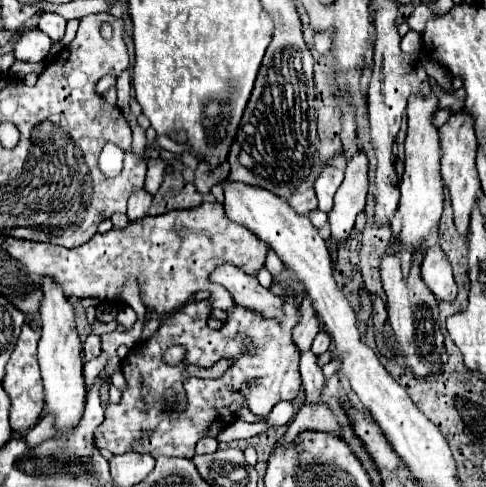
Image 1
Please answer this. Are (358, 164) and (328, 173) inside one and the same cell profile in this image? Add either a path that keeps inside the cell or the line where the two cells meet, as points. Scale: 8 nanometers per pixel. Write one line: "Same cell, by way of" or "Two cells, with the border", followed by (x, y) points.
Two cells, with the border (327, 213), (332, 211), (334, 196), (342, 185), (345, 171)

